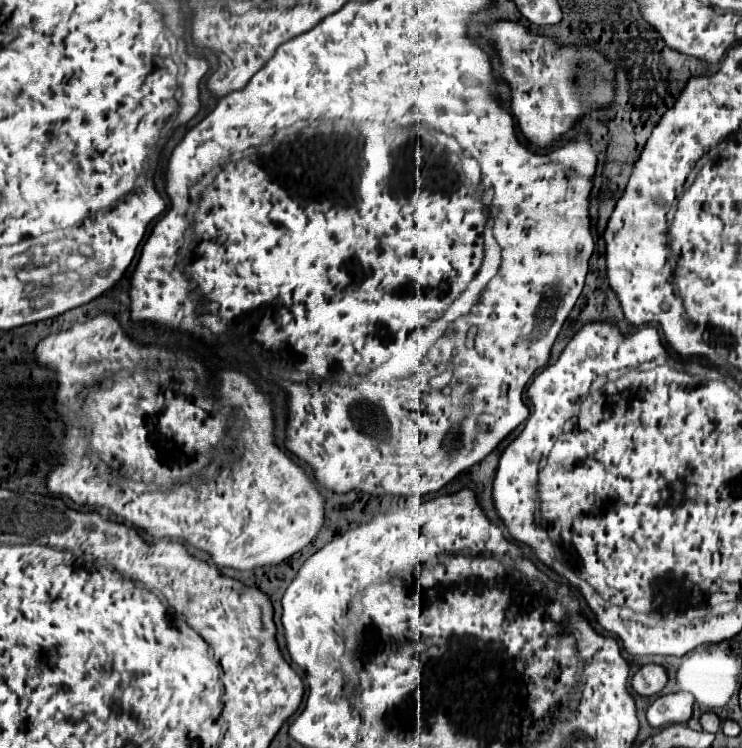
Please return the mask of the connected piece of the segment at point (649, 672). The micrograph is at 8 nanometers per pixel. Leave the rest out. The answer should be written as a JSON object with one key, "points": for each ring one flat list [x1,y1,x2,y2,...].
{"points":[[644,664,630,680,630,686,640,696,656,696,668,682,668,674,658,664]]}

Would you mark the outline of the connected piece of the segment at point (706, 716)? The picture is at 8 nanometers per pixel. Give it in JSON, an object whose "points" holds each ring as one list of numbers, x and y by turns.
{"points":[[704,712,702,718,700,718,700,724,704,728,704,732,718,732,720,728,720,718,714,714,714,712]]}

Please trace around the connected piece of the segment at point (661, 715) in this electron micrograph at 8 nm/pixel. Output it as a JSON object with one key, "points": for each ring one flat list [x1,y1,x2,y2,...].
{"points":[[688,692,664,694,650,704,646,718,652,728,662,728,668,724,684,724,692,716,692,706,694,706,694,700,692,700,692,694]]}

